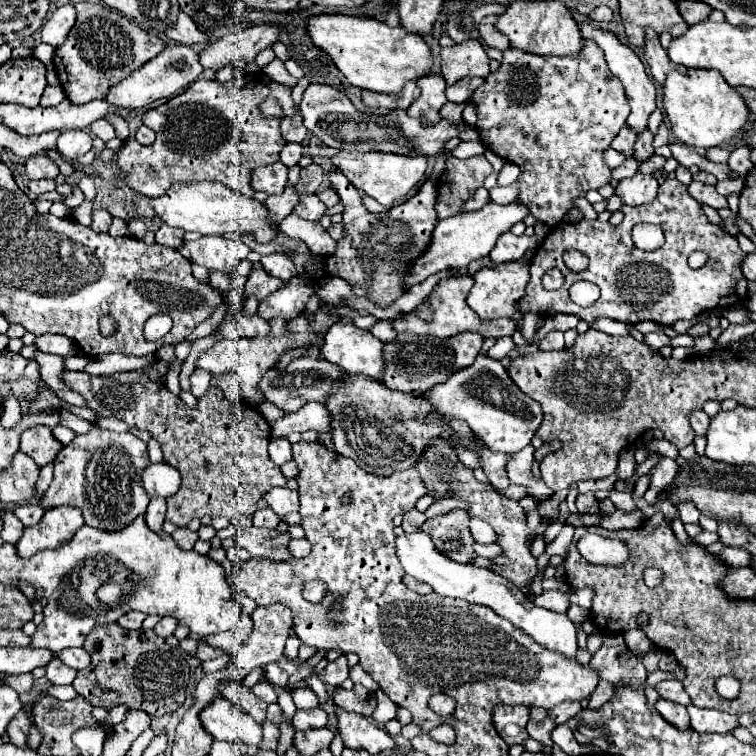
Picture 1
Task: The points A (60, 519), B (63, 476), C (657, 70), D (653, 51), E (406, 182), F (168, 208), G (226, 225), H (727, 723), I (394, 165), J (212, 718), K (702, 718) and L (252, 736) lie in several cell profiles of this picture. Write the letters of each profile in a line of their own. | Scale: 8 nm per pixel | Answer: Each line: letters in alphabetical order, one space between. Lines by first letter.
A
B
C D
E I
F G
H K
J L

